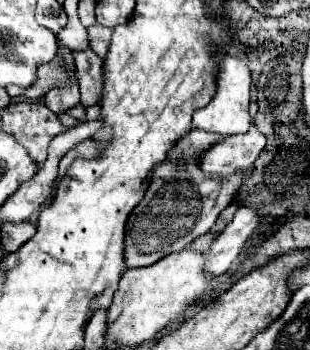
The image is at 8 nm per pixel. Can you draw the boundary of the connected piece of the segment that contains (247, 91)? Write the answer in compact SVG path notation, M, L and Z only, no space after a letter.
M219 52L219 70L217 70L217 90L211 102L193 114L193 126L209 132L221 134L243 134L251 126L249 118L249 102L251 102L251 70L237 56L229 56L227 52Z

